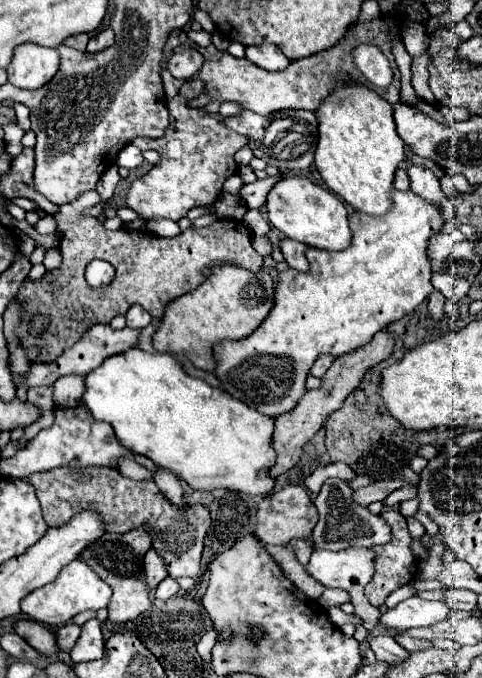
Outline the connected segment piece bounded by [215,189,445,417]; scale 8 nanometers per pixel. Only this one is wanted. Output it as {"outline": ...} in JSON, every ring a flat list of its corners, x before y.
{"outline":[[395,189,393,203,395,205,391,207,391,211,381,217,371,217,365,213,351,215,351,247,343,251,325,251,309,247,309,273,289,269,287,273,279,275,279,283,275,287,275,307,261,323,261,327,243,341,227,341,217,347,217,359,221,363,217,365,215,373,227,393,269,417,287,413,303,397,305,377,319,355,329,353,339,357,363,347,373,339,375,333,379,333,395,319,401,319,403,315,411,313,433,291,427,243,431,235,439,233,441,225,445,225,445,215,441,215,441,207,417,197,411,189]]}

